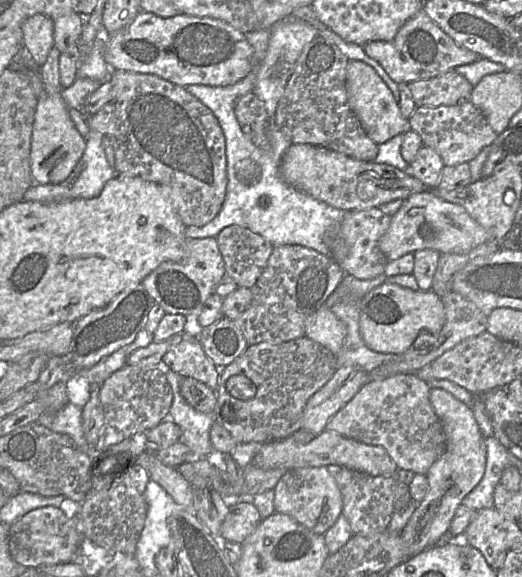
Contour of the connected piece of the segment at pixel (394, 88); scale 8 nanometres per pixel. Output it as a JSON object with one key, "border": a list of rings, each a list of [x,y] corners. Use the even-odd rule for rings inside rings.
{"border":[[[322,23],[322,26],[324,27],[323,30],[320,30],[316,26],[313,25],[311,26],[317,30],[319,36],[333,42],[349,60],[358,60],[371,66],[379,75],[379,77],[385,82],[387,87],[390,89],[396,102],[397,103],[399,102],[400,99],[399,85],[389,77],[389,75],[377,61],[375,61],[374,59],[370,58],[365,54],[363,46],[344,41],[340,36],[334,33],[330,28],[328,28],[323,23]]]}

